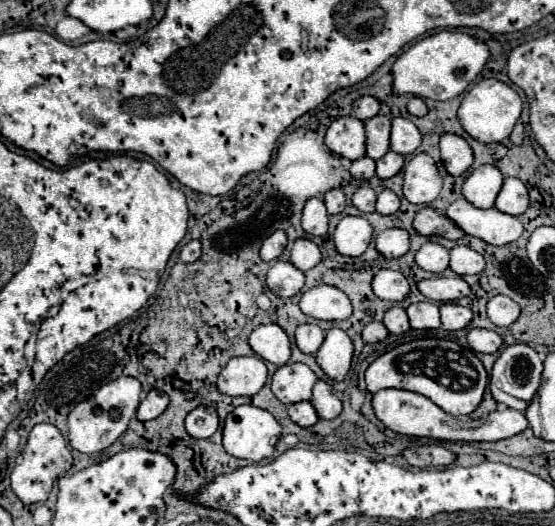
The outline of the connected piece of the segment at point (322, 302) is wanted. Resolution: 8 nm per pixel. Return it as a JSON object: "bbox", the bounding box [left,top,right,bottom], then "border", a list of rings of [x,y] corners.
{"bbox":[300,286,352,322],"border":[[[314,286],[302,294],[300,310],[316,320],[336,320],[342,322],[350,318],[352,304],[350,298],[334,286]]]}

